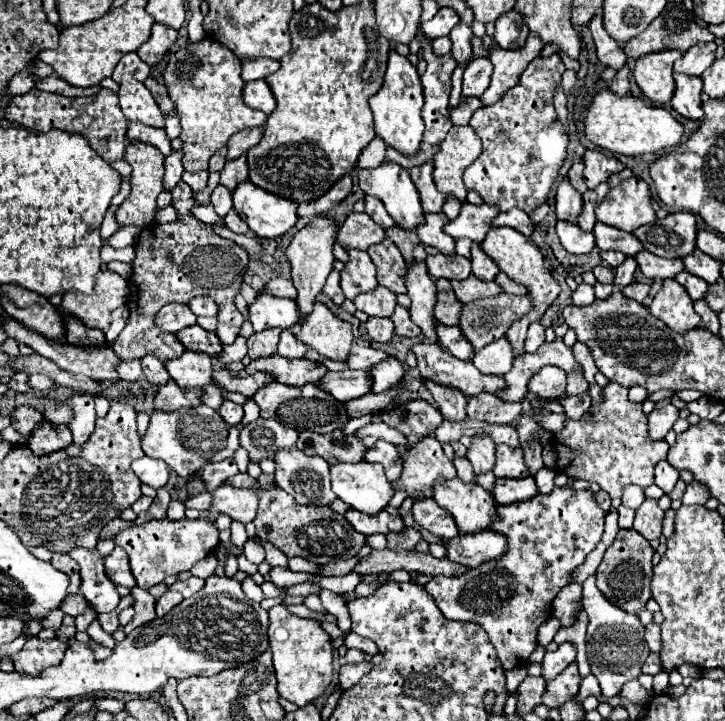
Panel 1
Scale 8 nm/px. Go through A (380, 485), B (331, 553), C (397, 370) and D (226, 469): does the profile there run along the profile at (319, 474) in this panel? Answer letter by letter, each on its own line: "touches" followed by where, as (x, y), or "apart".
A: touches (330, 483)
B: touches (296, 501)
C: apart
D: apart

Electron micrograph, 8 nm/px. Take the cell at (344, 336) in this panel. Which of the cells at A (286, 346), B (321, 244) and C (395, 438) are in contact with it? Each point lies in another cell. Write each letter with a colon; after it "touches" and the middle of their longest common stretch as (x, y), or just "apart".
A: touches (301, 340)
B: touches (310, 311)
C: apart

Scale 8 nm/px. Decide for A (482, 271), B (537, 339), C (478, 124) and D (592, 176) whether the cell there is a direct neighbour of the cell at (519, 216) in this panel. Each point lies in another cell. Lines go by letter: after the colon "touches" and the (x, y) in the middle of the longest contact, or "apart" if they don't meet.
A: apart
B: apart
C: touches (515, 208)
D: apart

